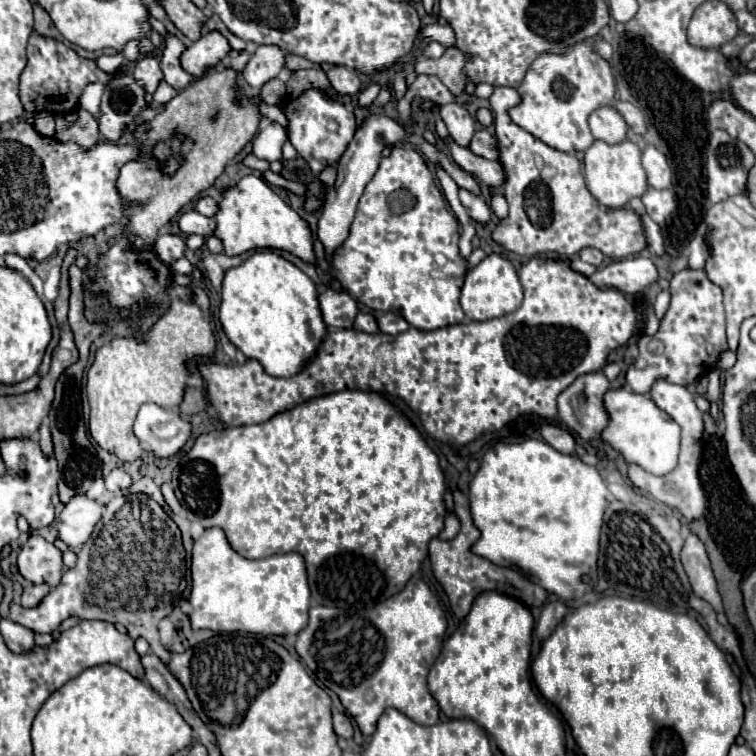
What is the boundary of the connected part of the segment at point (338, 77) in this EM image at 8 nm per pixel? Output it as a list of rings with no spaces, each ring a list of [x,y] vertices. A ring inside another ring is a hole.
[[[332,67],[326,75],[340,95],[356,95],[360,91],[362,83],[358,75],[354,71],[348,71],[346,67]]]

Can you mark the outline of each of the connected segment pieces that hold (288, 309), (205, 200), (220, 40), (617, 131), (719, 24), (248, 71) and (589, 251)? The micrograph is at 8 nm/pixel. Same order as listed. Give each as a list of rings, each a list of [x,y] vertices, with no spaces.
[[[262,249],[252,253],[242,265],[226,271],[222,281],[222,305],[220,305],[220,323],[228,339],[248,357],[262,363],[262,367],[274,377],[292,377],[296,375],[316,353],[322,337],[326,335],[326,325],[318,307],[318,291],[312,279],[302,273],[294,263],[282,255]]]
[[[200,197],[196,201],[196,211],[202,213],[202,215],[206,215],[206,217],[214,217],[214,213],[218,211],[218,207],[216,207],[216,201],[212,197]]]
[[[210,31],[184,49],[180,63],[186,73],[200,77],[208,67],[218,65],[228,51],[230,51],[230,45],[226,37],[218,31]]]
[[[604,105],[604,107],[596,109],[588,117],[588,123],[590,123],[592,135],[596,139],[602,139],[606,143],[618,143],[618,141],[626,139],[628,125],[626,125],[624,117],[620,117],[620,113],[614,105]]]
[[[706,1],[694,11],[688,25],[688,41],[698,47],[720,47],[738,35],[738,25],[722,1]]]
[[[260,45],[242,71],[246,85],[258,91],[266,81],[274,79],[280,73],[280,69],[284,67],[284,59],[286,53],[278,45]]]
[[[584,247],[580,253],[580,259],[582,261],[586,261],[586,263],[592,263],[592,265],[602,265],[602,261],[604,261],[604,255],[602,255],[602,251],[598,251],[598,249],[594,249],[594,247]]]

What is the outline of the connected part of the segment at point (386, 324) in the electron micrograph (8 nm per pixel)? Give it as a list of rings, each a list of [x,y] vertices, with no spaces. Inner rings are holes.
[[[380,313],[378,315],[378,327],[382,333],[388,333],[388,335],[404,333],[410,329],[408,321],[404,321],[404,317],[400,317],[398,313]]]

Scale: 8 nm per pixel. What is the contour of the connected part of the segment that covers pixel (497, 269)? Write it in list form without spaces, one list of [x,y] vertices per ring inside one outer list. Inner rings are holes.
[[[488,255],[480,265],[468,269],[466,281],[462,287],[460,305],[464,309],[464,315],[472,321],[488,321],[494,317],[502,317],[506,313],[512,313],[520,307],[522,301],[522,285],[518,281],[518,275],[508,259],[502,255]]]

